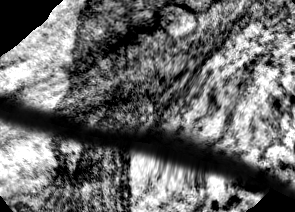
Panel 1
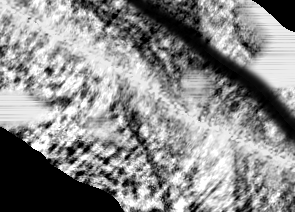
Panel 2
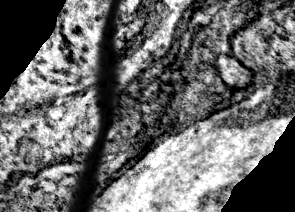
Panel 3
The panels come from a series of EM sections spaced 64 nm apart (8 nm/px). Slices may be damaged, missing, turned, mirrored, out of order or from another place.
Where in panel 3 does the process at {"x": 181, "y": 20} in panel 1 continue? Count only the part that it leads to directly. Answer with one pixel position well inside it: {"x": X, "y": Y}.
{"x": 236, "y": 76}

